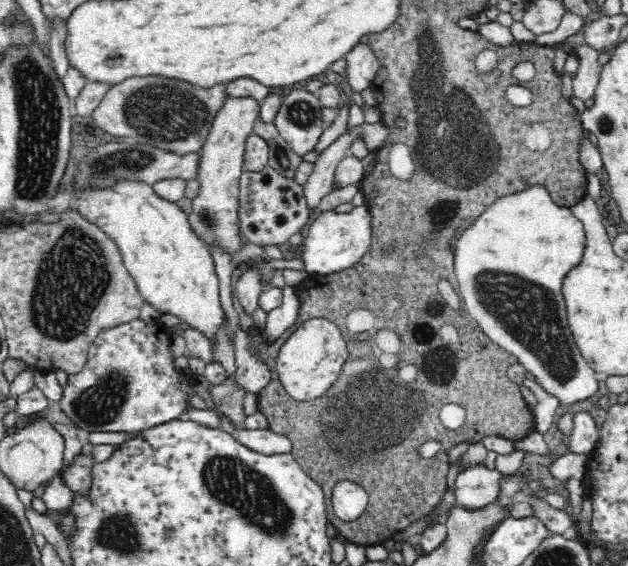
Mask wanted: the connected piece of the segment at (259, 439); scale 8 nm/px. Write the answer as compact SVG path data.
M254 429L240 432L240 434L230 434L240 444L248 446L251 450L262 452L264 454L294 453L294 446L286 436L280 436L272 433L268 429Z

